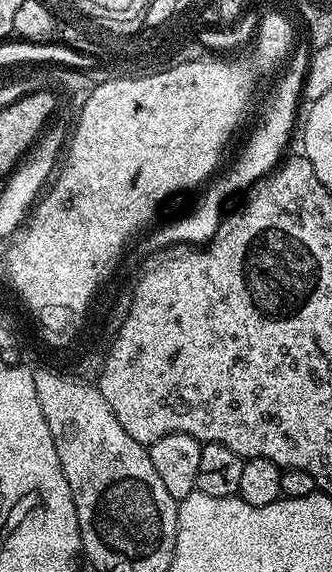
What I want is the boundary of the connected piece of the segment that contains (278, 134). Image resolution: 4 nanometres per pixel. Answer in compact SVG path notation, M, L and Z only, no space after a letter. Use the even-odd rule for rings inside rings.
M295 45L289 58L281 67L280 73L273 79L274 87L267 92L266 99L262 102L262 111L259 112L258 119L255 120L254 127L251 128L250 135L247 136L246 143L242 146L242 151L235 156L234 163L226 171L224 171L225 169L221 171L222 178L215 177L205 187L206 195L187 214L182 214L179 218L164 223L163 226L155 225L149 231L151 234L146 238L148 249L158 250L154 252L165 252L169 246L199 247L206 245L217 232L218 225L222 223L224 211L227 209L226 201L236 197L238 193L241 195L243 192L249 191L250 187L272 173L283 161L284 155L287 153L287 151L285 152L286 145L290 142L290 133L294 130L294 121L297 118L299 121L300 118L298 101L301 103L304 98L306 77L310 71L311 53L309 45Z

